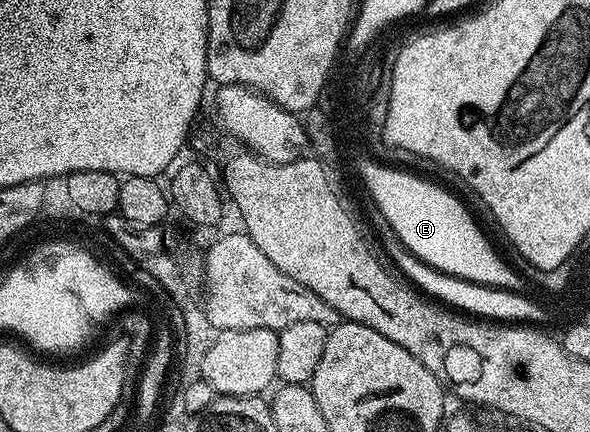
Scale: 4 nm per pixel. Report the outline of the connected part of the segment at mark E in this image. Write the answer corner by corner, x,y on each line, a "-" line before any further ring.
368,163
359,168
364,178
364,187
369,191
371,202
389,221
390,226
401,239
402,245
428,266
444,271
456,278
484,284
488,287
504,288
519,292
520,279
504,264
504,259
492,248
476,219
464,208
460,199
443,191
428,179
419,179
408,171
395,171
380,163

